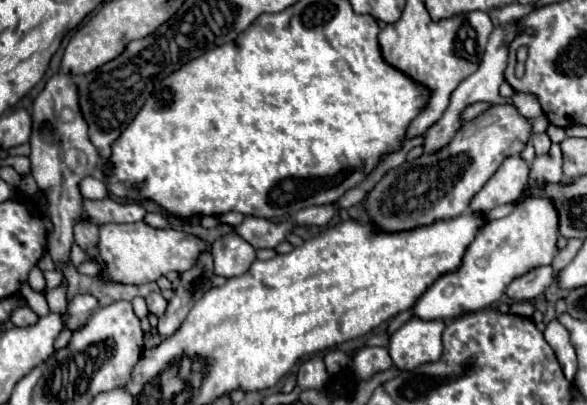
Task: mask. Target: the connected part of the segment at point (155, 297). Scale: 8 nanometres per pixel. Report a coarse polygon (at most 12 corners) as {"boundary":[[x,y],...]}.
{"boundary":[[160,293],[146,297],[148,311],[162,315],[166,309],[166,299]]}

